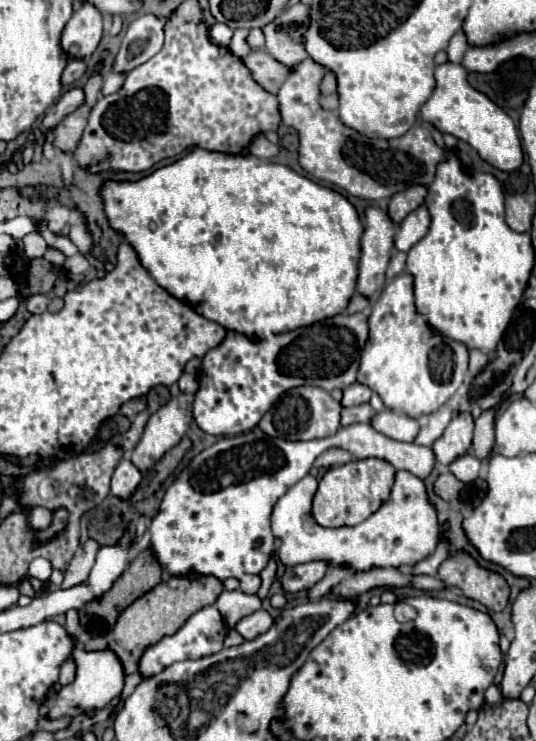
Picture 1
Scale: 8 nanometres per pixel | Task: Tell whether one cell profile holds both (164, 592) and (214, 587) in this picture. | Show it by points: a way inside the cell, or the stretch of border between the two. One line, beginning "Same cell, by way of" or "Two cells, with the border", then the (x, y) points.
Same cell, by way of (182, 597)

